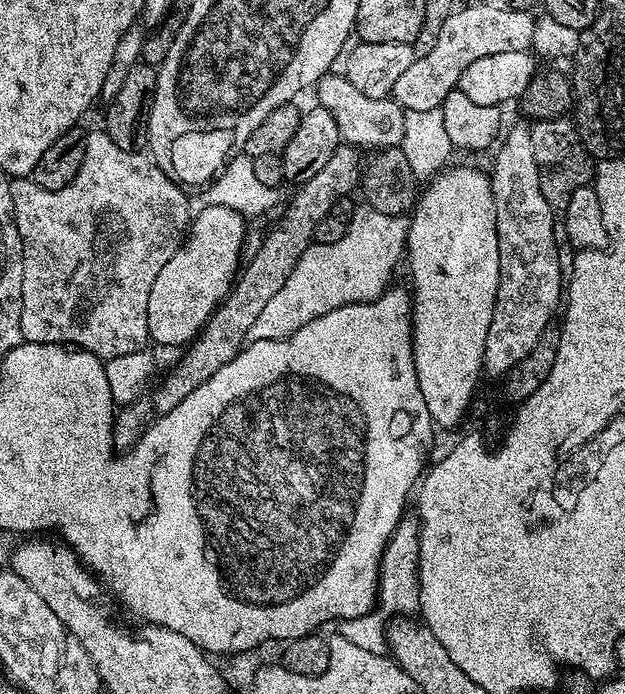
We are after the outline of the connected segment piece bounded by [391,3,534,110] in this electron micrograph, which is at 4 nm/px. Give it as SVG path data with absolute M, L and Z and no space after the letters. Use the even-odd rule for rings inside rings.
M472 4L469 8L457 7L442 22L438 38L425 56L416 61L394 82L391 99L405 110L434 110L444 103L459 85L462 70L478 58L494 54L522 52L532 47L534 16L531 12L511 12L492 4Z

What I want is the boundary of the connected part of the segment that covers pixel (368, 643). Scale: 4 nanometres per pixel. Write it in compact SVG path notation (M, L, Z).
M406 514L390 534L380 559L380 583L376 590L376 606L358 618L341 620L338 634L346 642L367 650L369 654L385 655L388 652L388 624L397 616L412 616L420 610L420 583L418 582L418 542L420 541L420 518Z

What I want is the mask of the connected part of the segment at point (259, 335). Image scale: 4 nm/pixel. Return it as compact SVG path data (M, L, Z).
M367 206L355 209L352 221L348 224L346 234L338 238L338 242L329 244L312 243L298 258L294 270L286 278L286 283L266 302L266 307L258 318L254 318L254 326L250 326L248 340L286 340L290 334L294 334L306 322L314 322L322 314L330 314L330 310L338 310L342 306L351 304L369 304L382 295L385 288L393 283L392 271L396 263L401 263L408 246L408 220L404 216L391 216L375 212Z

